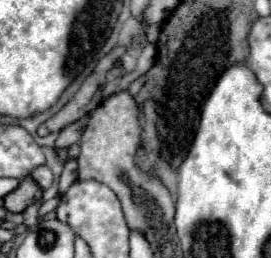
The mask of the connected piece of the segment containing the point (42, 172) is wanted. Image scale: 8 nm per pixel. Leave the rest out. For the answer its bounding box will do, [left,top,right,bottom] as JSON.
[31,166,53,190]

